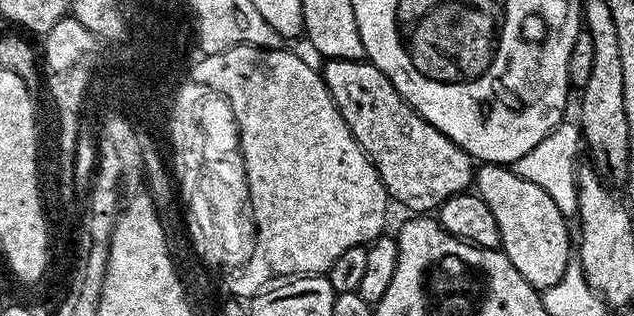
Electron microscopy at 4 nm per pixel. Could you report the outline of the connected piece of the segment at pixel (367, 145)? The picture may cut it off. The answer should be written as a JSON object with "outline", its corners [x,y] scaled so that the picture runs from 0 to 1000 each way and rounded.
{"outline":[[[517,190],[506,241],[522,291],[525,326],[535,345],[538,377],[550,402],[560,446],[585,506],[604,585],[610,595],[612,627],[631,636],[650,677],[667,680],[691,665],[699,636],[715,617],[732,608],[746,573],[743,497],[724,459],[710,446],[700,411],[683,402],[662,361],[656,358],[642,316],[620,275],[620,263],[584,193],[524,193]]]}

